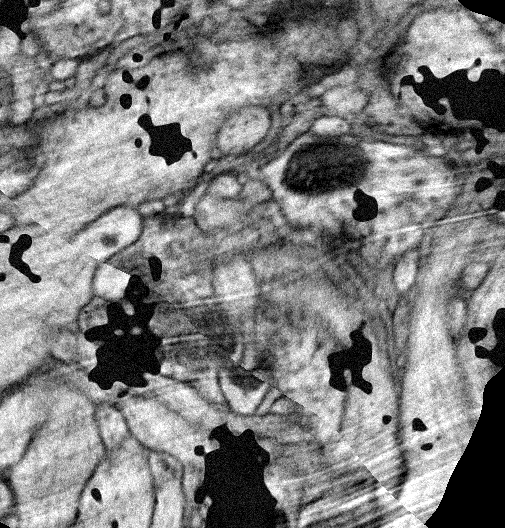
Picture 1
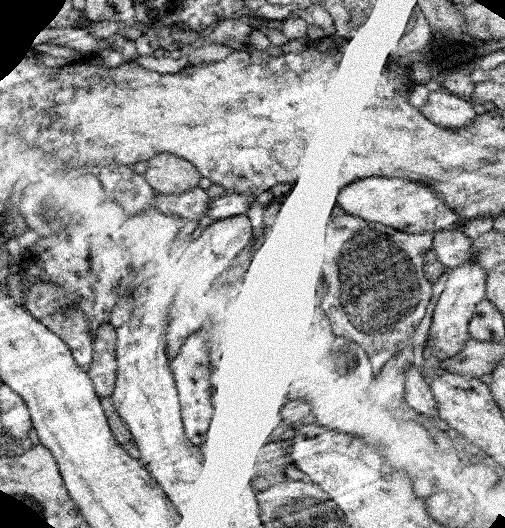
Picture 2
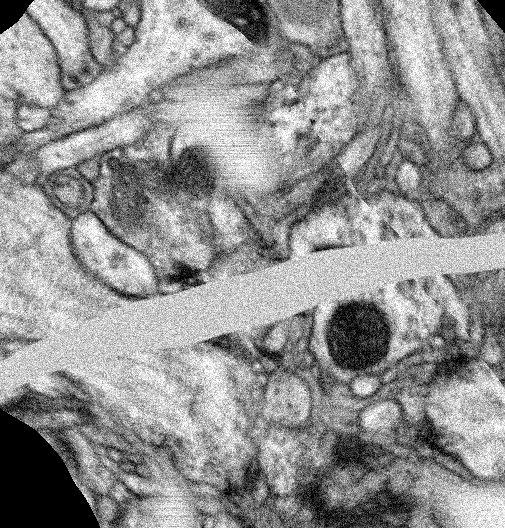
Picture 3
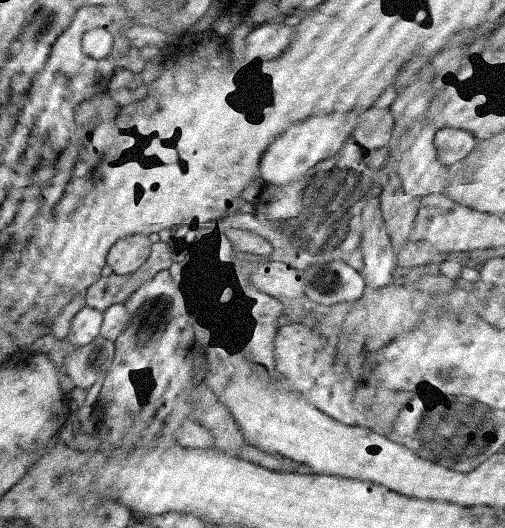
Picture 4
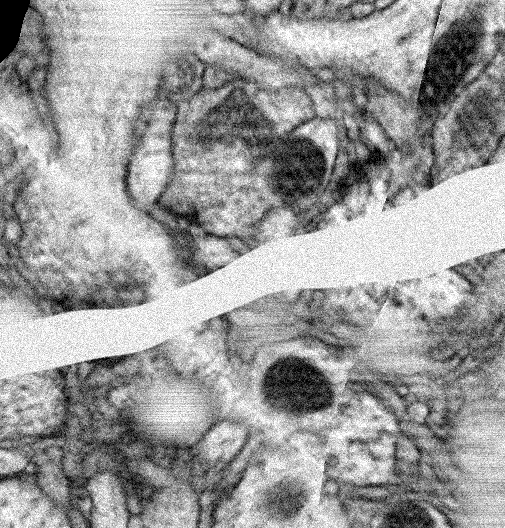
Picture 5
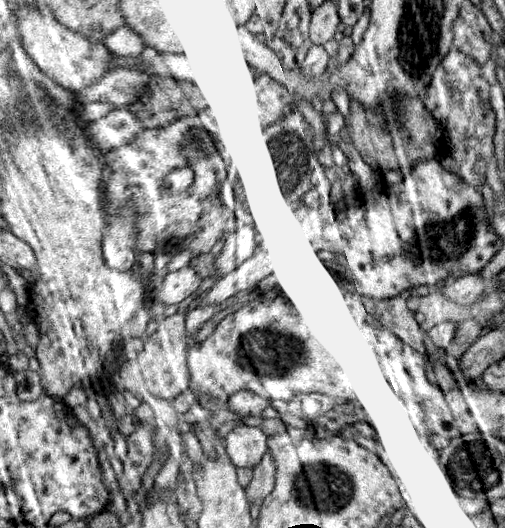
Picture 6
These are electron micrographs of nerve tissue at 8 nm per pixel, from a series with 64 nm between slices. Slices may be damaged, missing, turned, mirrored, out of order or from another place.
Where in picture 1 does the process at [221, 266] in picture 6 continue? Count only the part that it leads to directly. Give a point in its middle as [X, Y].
[235, 288]

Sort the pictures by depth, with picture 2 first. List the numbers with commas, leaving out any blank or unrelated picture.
2, 4, 1, 3, 5, 6

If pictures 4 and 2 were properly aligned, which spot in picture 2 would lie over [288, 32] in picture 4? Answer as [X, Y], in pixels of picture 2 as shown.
[467, 114]

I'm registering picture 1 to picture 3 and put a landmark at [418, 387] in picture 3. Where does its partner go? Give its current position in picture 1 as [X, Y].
[392, 115]

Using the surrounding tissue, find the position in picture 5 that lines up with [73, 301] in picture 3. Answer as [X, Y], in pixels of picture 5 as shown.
[103, 140]

